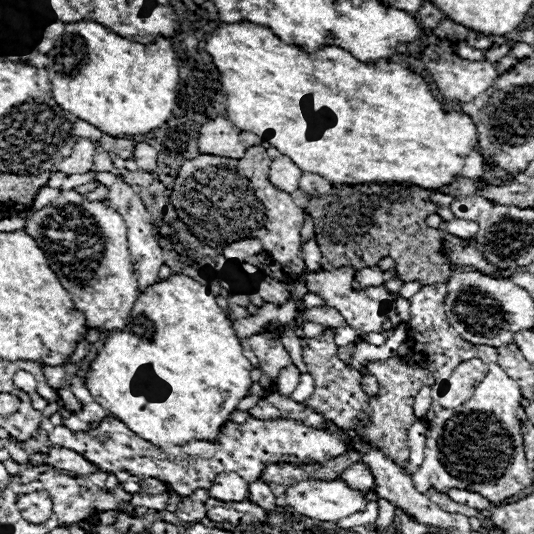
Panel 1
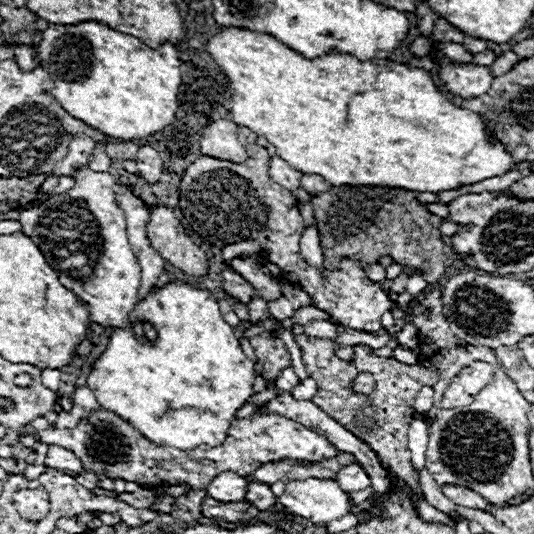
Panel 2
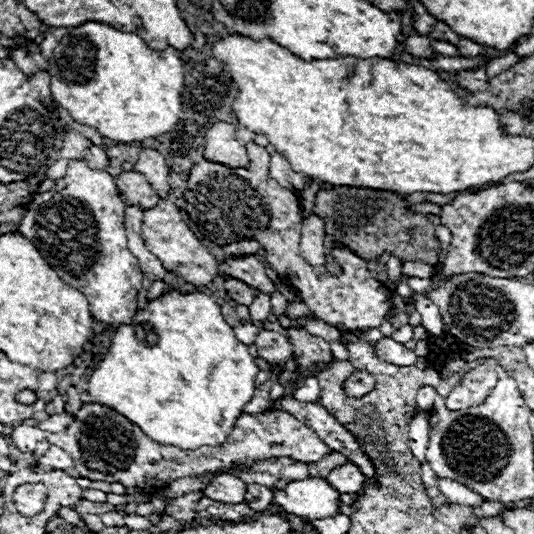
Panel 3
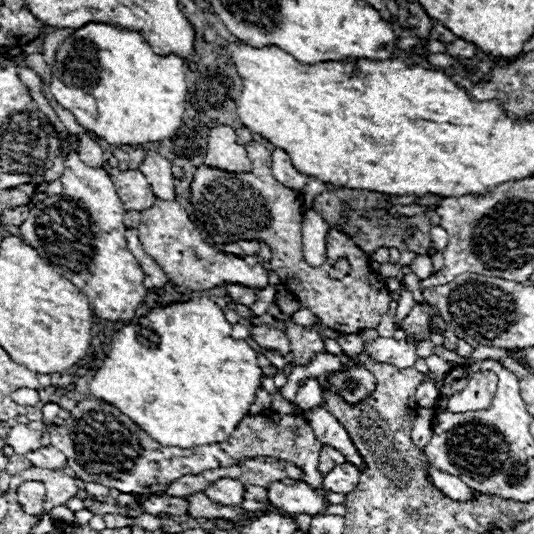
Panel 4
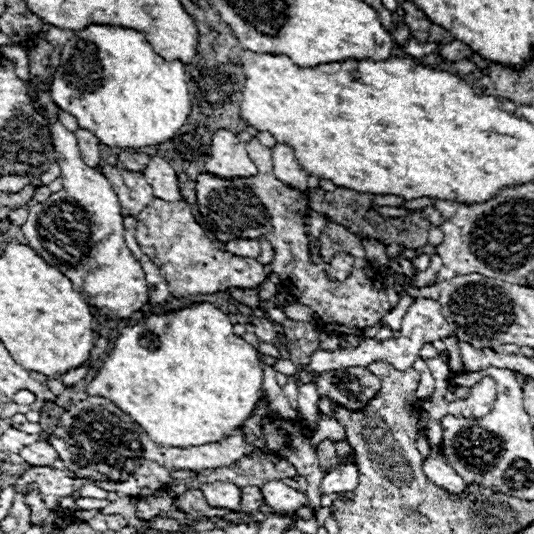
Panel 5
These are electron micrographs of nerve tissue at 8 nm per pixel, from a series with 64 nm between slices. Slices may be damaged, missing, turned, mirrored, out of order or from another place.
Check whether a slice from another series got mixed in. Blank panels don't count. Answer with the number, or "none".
none

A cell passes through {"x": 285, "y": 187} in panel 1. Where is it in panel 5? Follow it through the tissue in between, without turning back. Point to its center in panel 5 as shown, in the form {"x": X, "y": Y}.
{"x": 285, "y": 165}

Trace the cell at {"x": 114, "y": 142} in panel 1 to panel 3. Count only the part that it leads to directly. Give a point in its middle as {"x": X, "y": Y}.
{"x": 126, "y": 153}

